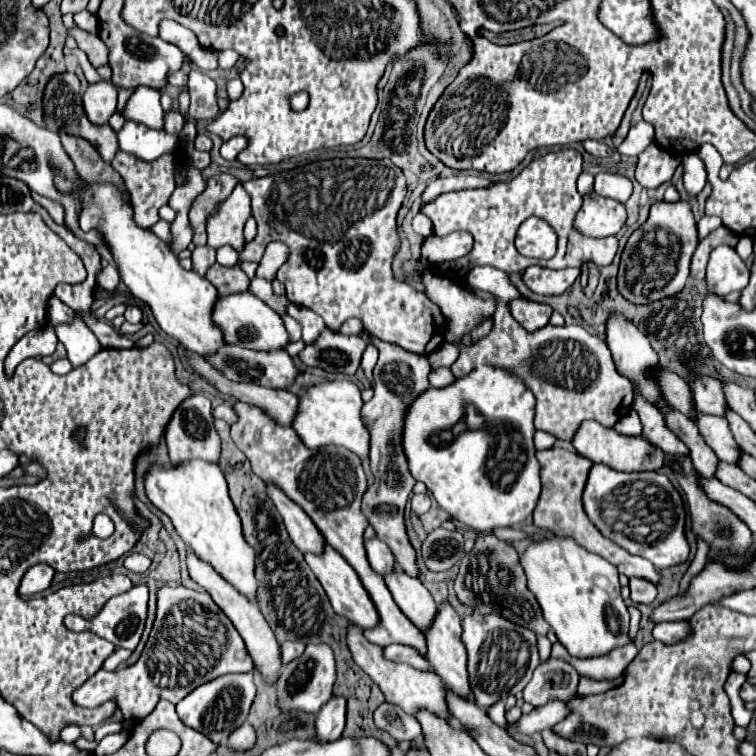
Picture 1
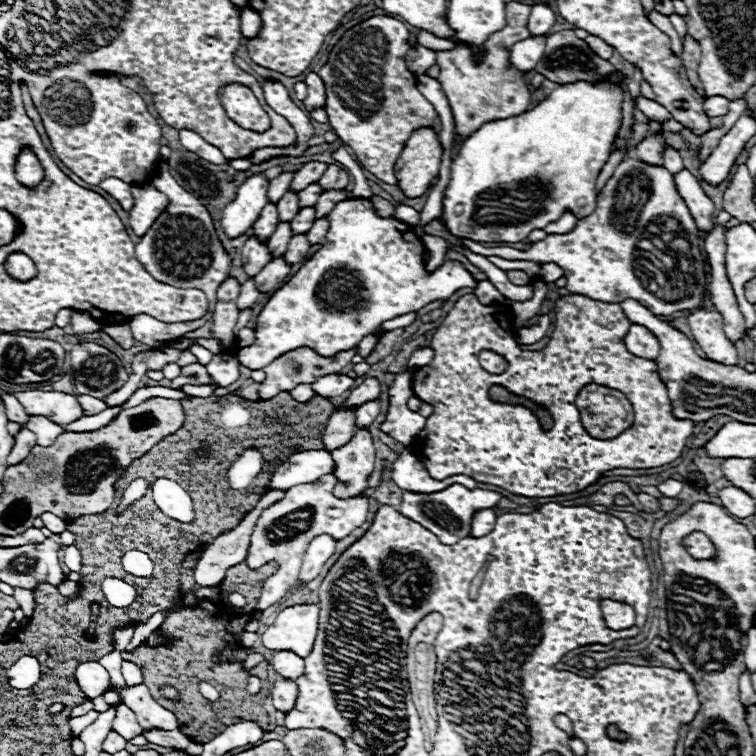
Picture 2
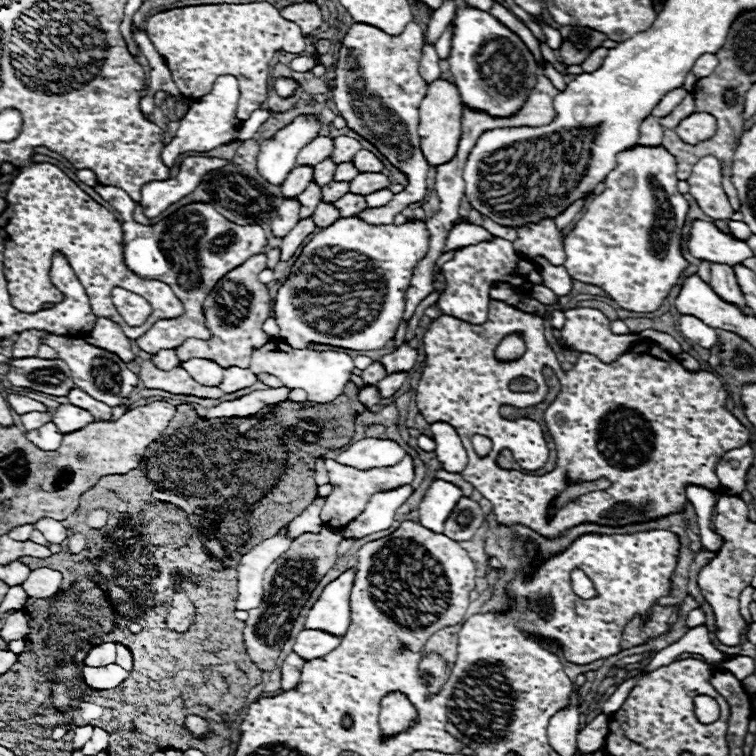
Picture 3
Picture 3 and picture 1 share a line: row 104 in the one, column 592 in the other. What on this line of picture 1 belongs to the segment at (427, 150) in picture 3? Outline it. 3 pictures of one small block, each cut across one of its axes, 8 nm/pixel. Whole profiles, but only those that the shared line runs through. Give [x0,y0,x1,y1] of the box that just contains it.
[572,420,666,472]

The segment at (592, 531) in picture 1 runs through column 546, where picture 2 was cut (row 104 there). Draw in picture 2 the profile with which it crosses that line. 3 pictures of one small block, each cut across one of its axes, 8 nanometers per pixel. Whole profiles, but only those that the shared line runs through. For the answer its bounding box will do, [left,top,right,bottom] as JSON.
[436,2,532,140]

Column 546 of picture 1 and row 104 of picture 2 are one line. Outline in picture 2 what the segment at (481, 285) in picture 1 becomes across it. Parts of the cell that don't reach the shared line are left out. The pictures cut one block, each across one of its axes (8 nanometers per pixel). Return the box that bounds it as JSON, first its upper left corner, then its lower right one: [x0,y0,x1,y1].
[322,16,436,184]

